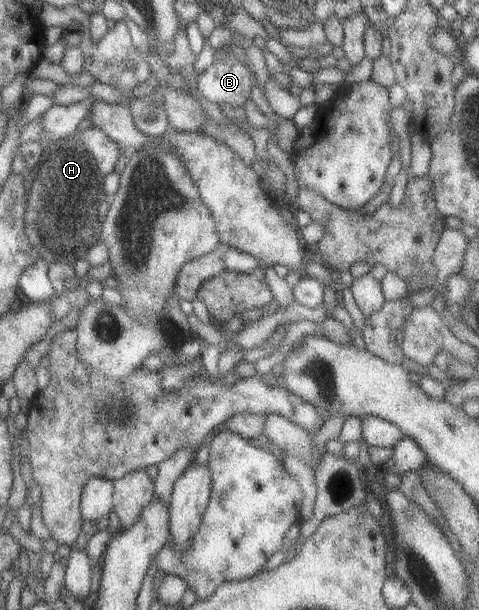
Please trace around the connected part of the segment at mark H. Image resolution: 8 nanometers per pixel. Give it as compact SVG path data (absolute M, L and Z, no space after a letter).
M78 135L56 139L40 149L37 163L25 174L27 197L23 214L24 234L31 246L34 246L42 261L66 262L74 265L77 260L85 259L88 250L99 241L99 231L108 208L106 196L102 194L102 176L96 170L92 160L79 143Z

